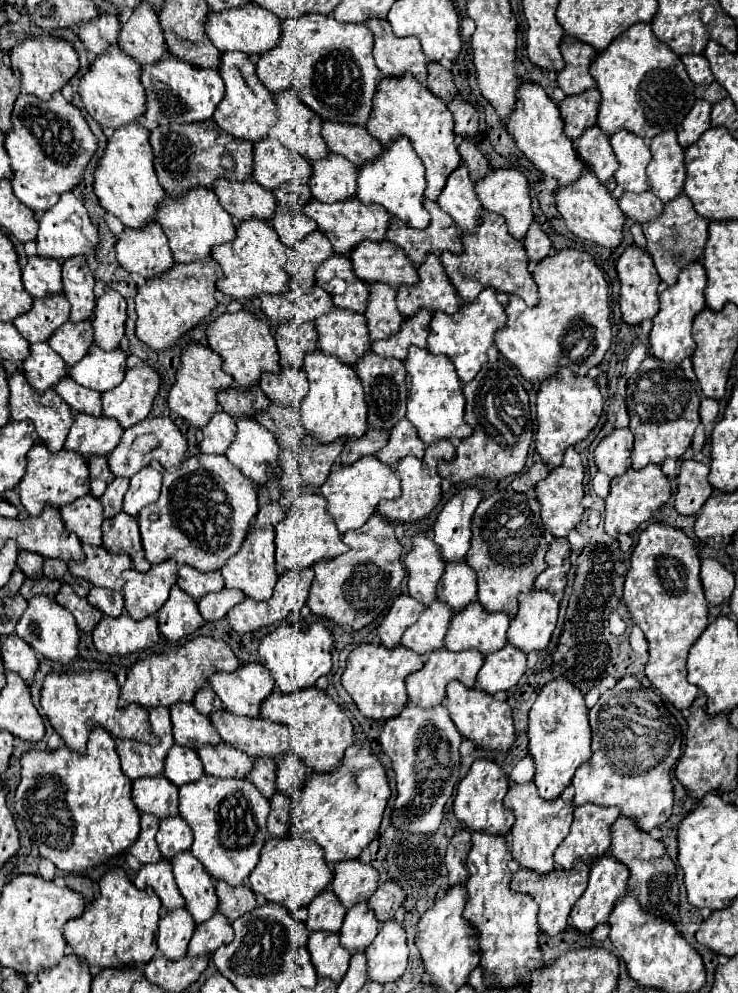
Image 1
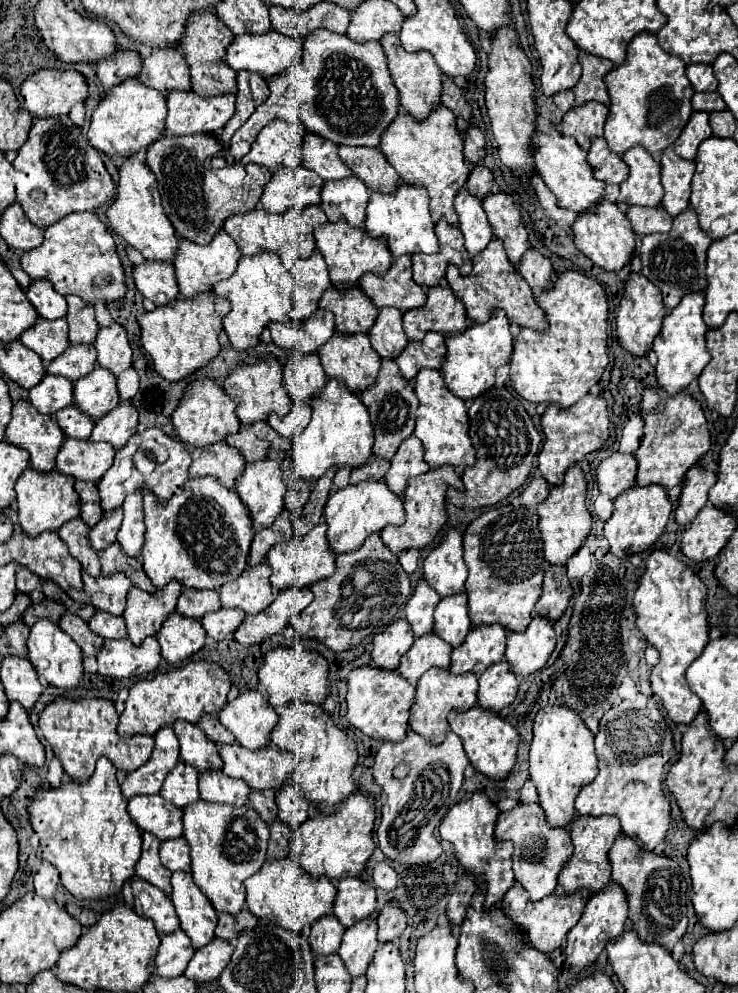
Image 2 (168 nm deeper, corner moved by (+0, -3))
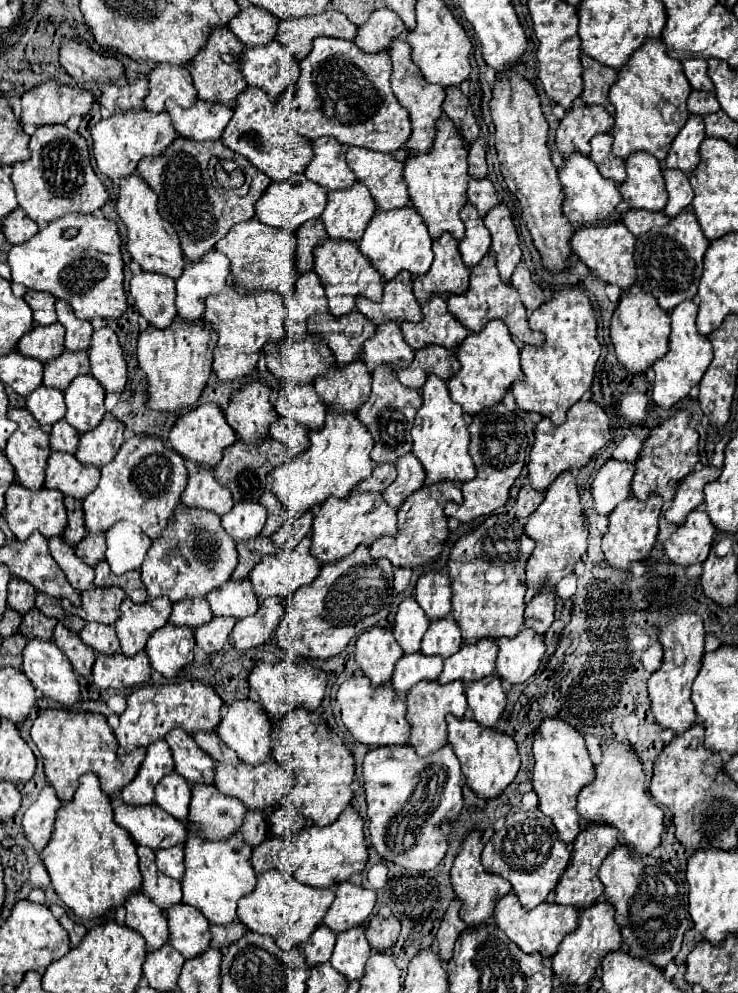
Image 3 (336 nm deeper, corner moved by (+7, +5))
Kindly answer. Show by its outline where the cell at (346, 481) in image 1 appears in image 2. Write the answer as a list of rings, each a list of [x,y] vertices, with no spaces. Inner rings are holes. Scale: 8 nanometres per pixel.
[[[366,482],[366,484],[356,484],[348,486],[344,490],[338,490],[334,496],[324,506],[324,518],[326,518],[326,538],[328,546],[334,554],[344,554],[358,550],[364,540],[374,534],[382,532],[386,526],[402,526],[406,522],[406,512],[402,506],[402,498],[394,496],[386,484],[378,482]]]

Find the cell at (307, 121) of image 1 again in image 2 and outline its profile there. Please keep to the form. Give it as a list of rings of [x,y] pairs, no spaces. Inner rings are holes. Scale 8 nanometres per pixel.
[[[308,132],[302,150],[304,166],[308,170],[314,170],[322,180],[344,180],[352,176],[352,170],[338,156],[338,146],[330,144],[330,140],[322,140],[322,136]]]

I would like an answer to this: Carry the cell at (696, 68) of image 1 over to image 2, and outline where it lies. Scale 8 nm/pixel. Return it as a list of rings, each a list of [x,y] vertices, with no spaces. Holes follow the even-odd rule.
[[[690,64],[686,68],[686,76],[692,82],[696,92],[714,92],[716,90],[716,78],[712,74],[710,64]]]

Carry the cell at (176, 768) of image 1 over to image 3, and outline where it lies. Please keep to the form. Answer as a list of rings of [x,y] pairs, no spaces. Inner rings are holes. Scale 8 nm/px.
[[[177,772],[163,776],[163,780],[155,788],[155,804],[159,804],[165,812],[173,814],[177,820],[187,818],[189,800],[191,800],[191,788],[187,780],[177,776]]]

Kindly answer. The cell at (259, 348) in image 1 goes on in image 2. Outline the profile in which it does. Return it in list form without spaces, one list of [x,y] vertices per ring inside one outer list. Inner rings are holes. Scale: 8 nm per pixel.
[[[268,356],[256,364],[244,364],[238,370],[230,372],[230,376],[224,382],[224,390],[236,402],[236,416],[242,426],[268,420],[270,414],[284,416],[292,406],[290,396],[282,384],[282,366],[274,356]]]

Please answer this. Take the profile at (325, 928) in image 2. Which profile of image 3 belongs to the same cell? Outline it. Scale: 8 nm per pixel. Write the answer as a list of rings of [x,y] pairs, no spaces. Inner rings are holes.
[[[321,924],[313,934],[311,940],[303,946],[303,954],[305,960],[315,966],[321,962],[327,962],[331,958],[333,952],[333,944],[335,944],[335,932],[331,932],[331,928],[327,928],[325,924]]]

